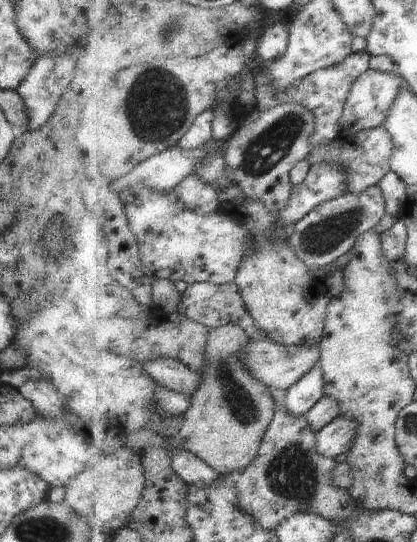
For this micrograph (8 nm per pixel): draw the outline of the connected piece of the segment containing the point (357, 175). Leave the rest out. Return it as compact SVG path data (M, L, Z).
M383 127L368 129L346 139L334 139L330 145L314 145L311 147L309 157L306 161L309 165L326 163L326 161L338 161L346 175L348 175L348 189L344 193L364 193L366 189L379 185L382 179L391 172L390 159L394 151L394 141L390 133Z

